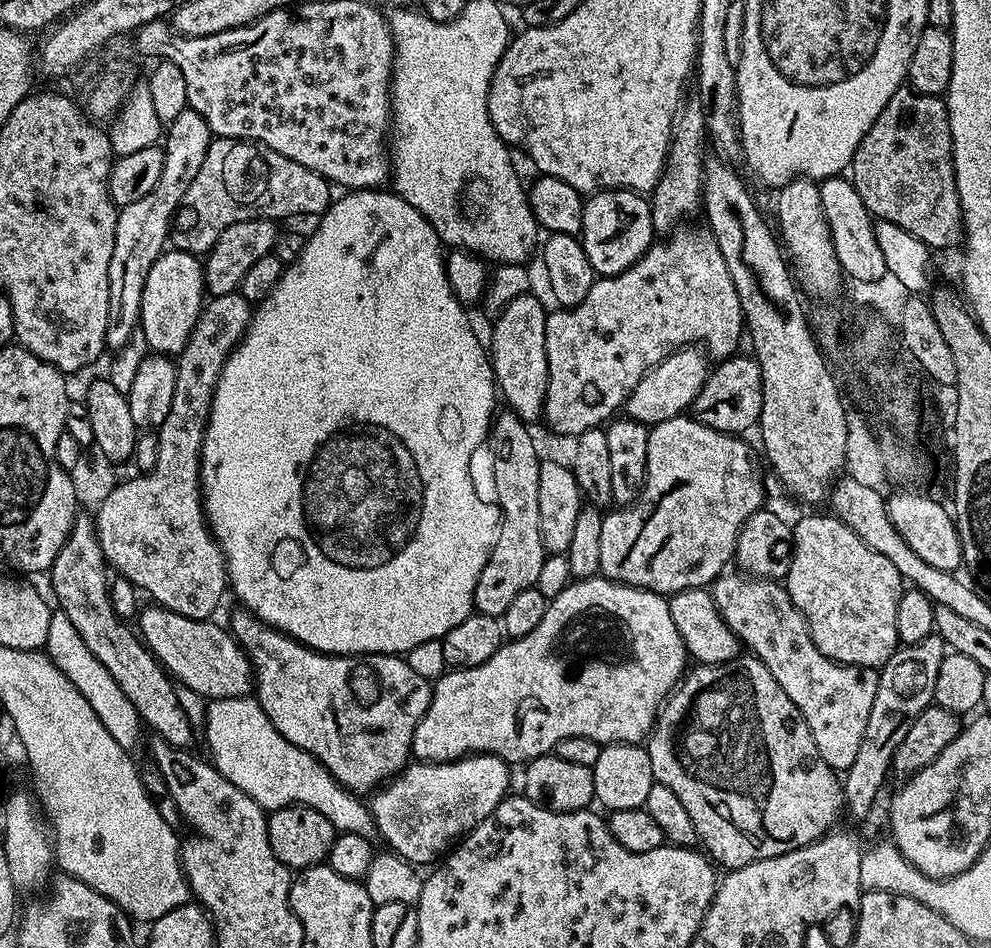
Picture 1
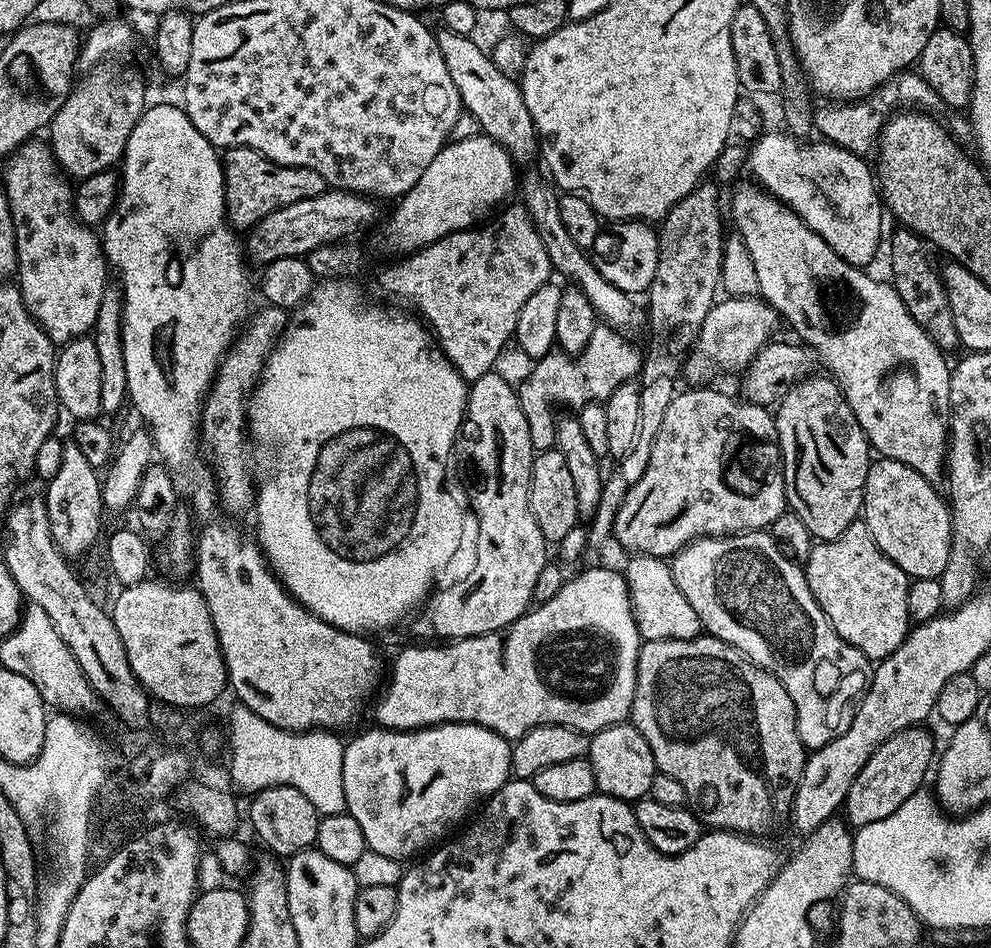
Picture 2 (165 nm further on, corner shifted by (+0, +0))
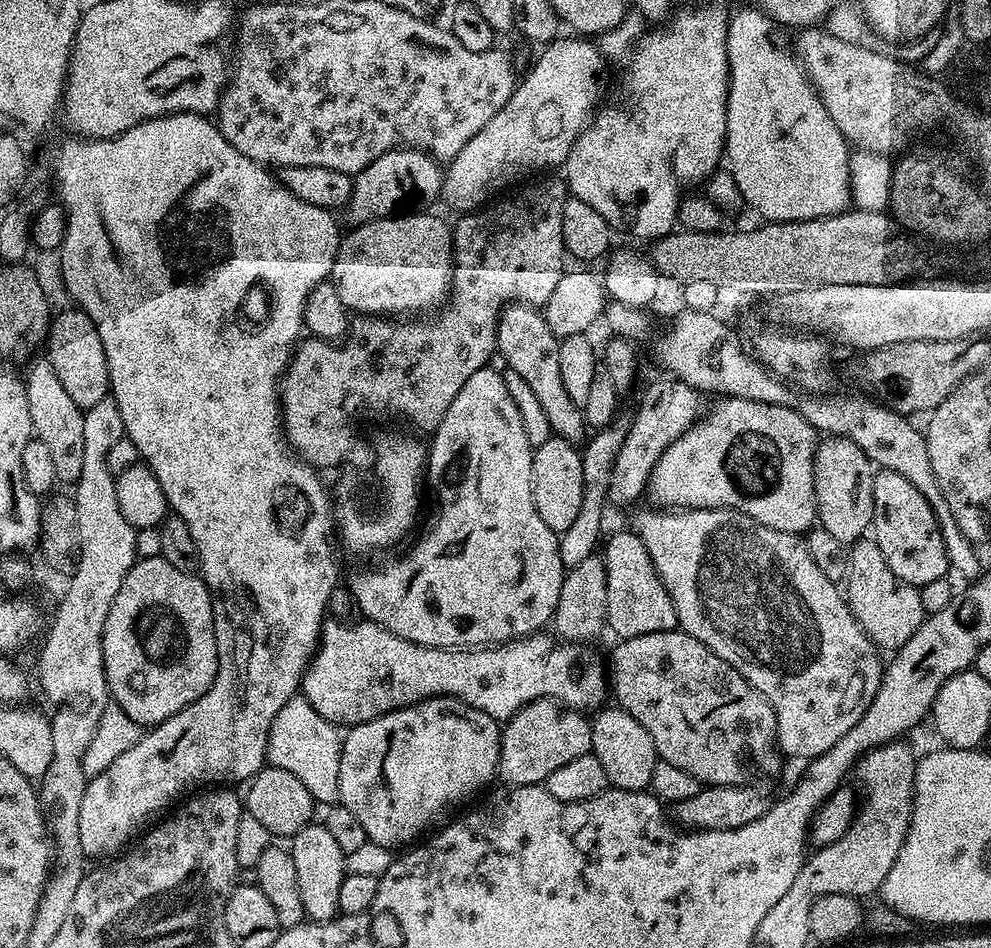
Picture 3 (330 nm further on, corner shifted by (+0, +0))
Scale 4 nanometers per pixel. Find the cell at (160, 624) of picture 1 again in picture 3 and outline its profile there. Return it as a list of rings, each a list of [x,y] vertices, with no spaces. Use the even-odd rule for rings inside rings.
[[[161,556],[137,559],[124,576],[122,587],[110,602],[102,634],[104,673],[115,707],[141,726],[155,726],[189,708],[214,682],[218,670],[218,650],[214,638],[212,596],[199,575],[170,566]]]

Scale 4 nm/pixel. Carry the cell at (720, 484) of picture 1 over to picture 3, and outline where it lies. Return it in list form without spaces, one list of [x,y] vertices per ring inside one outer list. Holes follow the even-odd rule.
[[[730,396],[720,398],[715,401],[717,404],[712,409],[705,411],[695,424],[689,426],[676,441],[671,442],[666,447],[664,453],[658,458],[657,464],[647,480],[646,496],[653,500],[655,507],[660,510],[687,510],[690,508],[732,508],[736,512],[746,514],[762,526],[770,526],[774,530],[782,530],[793,534],[804,534],[817,523],[816,518],[816,495],[814,494],[814,466],[812,460],[816,456],[816,445],[818,443],[818,433],[816,429],[802,418],[795,408],[778,406],[777,404],[767,404],[766,402],[750,402],[746,398]]]

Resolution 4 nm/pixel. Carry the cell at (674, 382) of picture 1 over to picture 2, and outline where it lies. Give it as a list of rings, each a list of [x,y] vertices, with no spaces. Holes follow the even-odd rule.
[[[741,296],[722,300],[713,303],[710,314],[706,314],[706,322],[702,322],[699,332],[694,336],[696,345],[693,346],[688,361],[682,364],[682,376],[689,380],[689,385],[704,386],[712,382],[716,372],[747,368],[761,348],[773,339],[772,331],[778,325],[778,317],[763,299]]]

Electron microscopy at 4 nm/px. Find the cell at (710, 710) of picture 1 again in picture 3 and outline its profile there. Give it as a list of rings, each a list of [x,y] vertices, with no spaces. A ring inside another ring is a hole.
[[[682,630],[630,636],[621,639],[619,643],[620,645],[613,650],[612,657],[606,660],[606,676],[610,681],[611,695],[613,697],[616,695],[615,703],[623,708],[626,714],[630,714],[630,718],[634,718],[634,722],[638,722],[638,726],[642,726],[646,730],[646,734],[650,734],[659,759],[670,762],[670,766],[678,766],[678,770],[686,770],[686,774],[694,774],[694,778],[698,778],[701,785],[704,786],[734,786],[741,783],[745,779],[744,760],[749,760],[760,772],[779,770],[782,756],[776,746],[774,710],[765,696],[754,686],[750,686],[750,682],[746,682],[746,678],[742,678],[742,674],[738,674],[738,670],[734,670],[734,666],[730,666],[730,662],[718,658],[718,654],[714,654],[705,644],[698,642],[698,638],[694,638]]]

